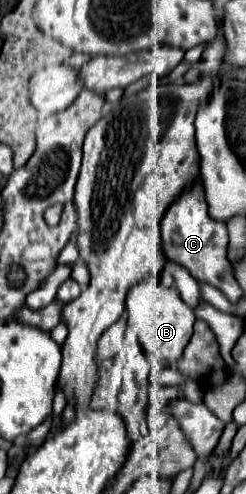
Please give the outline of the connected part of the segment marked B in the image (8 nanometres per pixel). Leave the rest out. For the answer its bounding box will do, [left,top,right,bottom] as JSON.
[126,281,194,367]

